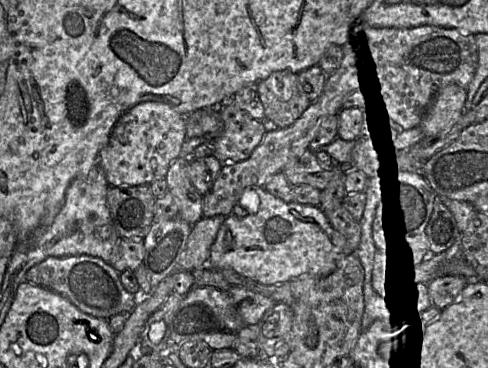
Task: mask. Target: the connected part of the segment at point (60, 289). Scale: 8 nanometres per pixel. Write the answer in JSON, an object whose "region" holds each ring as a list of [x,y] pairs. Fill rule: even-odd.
{"region":[[[48,257],[26,272],[25,281],[66,297],[85,314],[109,320],[117,314],[129,314],[141,299],[140,295],[133,295],[125,290],[119,275],[111,264],[98,257]]]}

